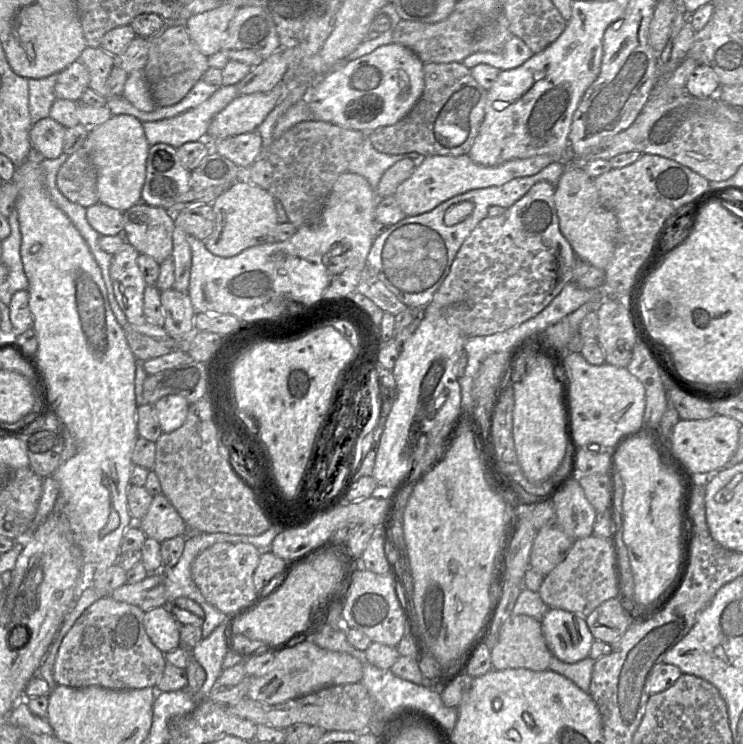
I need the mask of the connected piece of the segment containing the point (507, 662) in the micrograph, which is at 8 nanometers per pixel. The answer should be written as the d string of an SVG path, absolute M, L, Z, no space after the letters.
M512 614L502 625L498 642L491 649L492 669L545 671L551 656L540 621L527 615Z

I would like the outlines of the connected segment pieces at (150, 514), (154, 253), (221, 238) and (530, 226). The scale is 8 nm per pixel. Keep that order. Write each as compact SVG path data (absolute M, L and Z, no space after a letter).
M162 493L153 496L146 514L136 521L146 537L153 538L159 543L178 535L190 535L184 520Z
M139 202L123 212L123 236L139 253L152 257L158 264L172 256L174 214L163 207Z
M247 178L235 181L211 205L215 214L215 227L211 235L204 240L204 244L213 255L232 257L249 247L276 242L275 228L278 217L275 198L268 190L250 183Z
M539 181L522 198L507 208L502 215L497 217L488 216L482 219L461 245L448 275L435 292L431 303L423 310L428 313L452 311L457 316L457 324L466 337L487 336L502 332L529 320L541 312L560 293L563 287L572 281L572 271L576 260L576 255L571 245L559 228L559 220L554 204L554 192L555 187L553 184L547 181Z

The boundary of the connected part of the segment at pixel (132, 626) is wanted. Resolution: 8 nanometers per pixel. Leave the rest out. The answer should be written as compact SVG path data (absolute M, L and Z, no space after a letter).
M106 596L92 603L75 621L63 638L54 662L53 677L58 685L71 688L99 686L112 690L153 687L160 680L166 665L164 653L150 640L143 623L144 611Z

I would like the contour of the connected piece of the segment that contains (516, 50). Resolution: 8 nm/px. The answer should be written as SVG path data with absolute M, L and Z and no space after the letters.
M513 35L501 53L474 52L462 64L470 70L478 64L487 64L504 71L519 67L533 54L522 39Z

